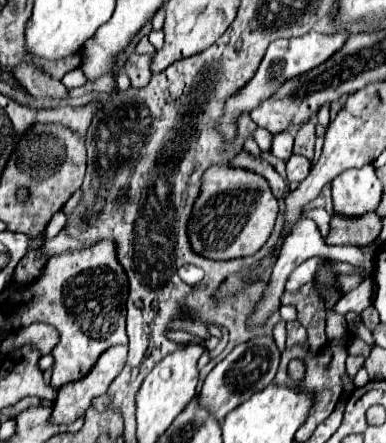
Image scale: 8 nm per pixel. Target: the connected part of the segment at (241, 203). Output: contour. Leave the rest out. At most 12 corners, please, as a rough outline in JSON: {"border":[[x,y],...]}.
{"border":[[211,166],[189,220],[211,260],[253,256],[279,204],[263,176]]}

